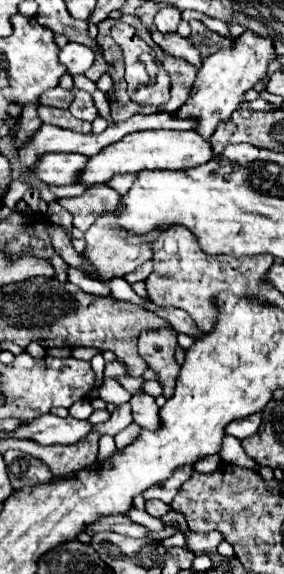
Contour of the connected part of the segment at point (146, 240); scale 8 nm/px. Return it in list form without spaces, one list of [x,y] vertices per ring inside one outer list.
[[[118,210],[112,214],[102,214],[92,226],[90,230],[84,234],[86,240],[86,250],[84,250],[84,258],[90,262],[92,272],[88,274],[94,280],[112,280],[112,278],[124,278],[128,272],[136,270],[138,266],[142,266],[146,260],[152,258],[152,242],[158,240],[158,236],[164,230],[160,230],[158,234],[126,234],[126,230],[118,230]]]

